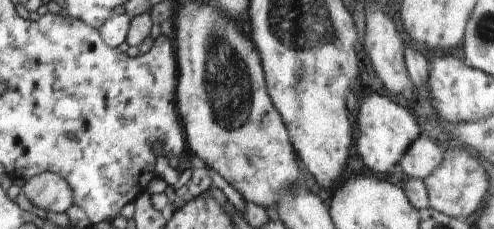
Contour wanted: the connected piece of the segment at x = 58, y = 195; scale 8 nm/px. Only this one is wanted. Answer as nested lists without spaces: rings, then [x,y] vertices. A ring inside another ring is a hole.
[[[43,172],[30,178],[25,179],[24,185],[21,187],[26,198],[39,209],[43,208],[46,211],[53,213],[65,213],[73,204],[73,192],[68,183],[59,174],[51,172]]]

